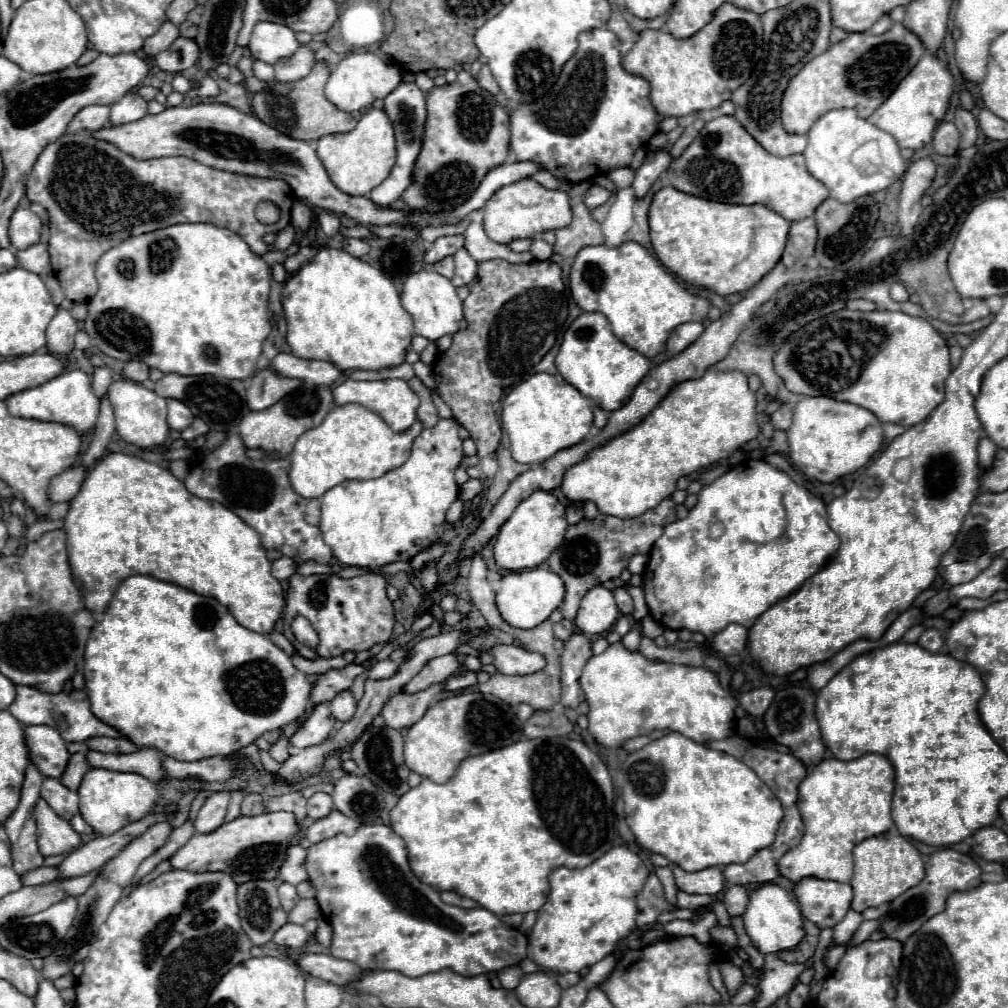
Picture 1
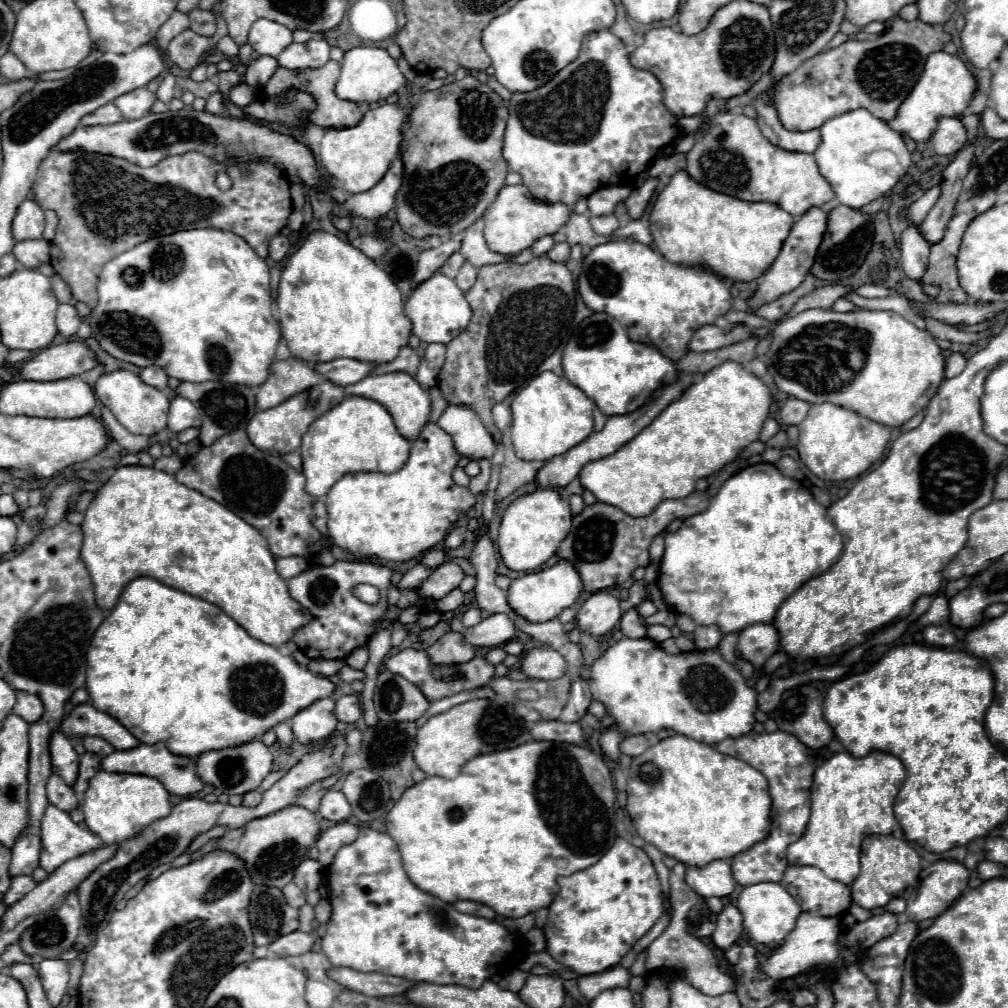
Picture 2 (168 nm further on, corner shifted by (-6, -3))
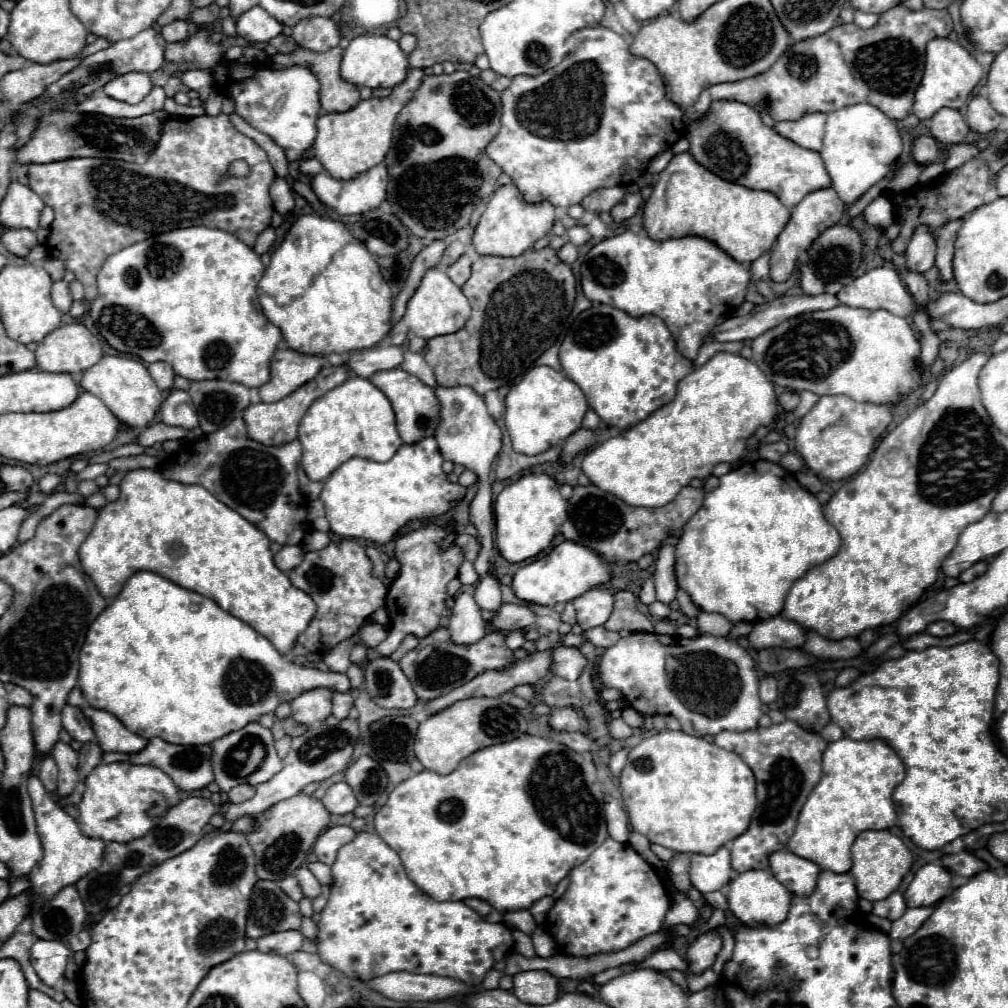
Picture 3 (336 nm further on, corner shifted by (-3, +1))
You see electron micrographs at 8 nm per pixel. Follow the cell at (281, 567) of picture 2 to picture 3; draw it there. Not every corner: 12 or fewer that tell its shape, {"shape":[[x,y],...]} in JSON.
{"shape":[[283,546],[275,554],[279,570],[295,568],[301,564],[301,546]]}

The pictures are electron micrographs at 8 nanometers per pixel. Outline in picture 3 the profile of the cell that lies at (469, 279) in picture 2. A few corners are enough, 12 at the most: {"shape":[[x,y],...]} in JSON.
{"shape":[[463,254],[447,268],[447,276],[463,286],[471,276],[471,258]]}

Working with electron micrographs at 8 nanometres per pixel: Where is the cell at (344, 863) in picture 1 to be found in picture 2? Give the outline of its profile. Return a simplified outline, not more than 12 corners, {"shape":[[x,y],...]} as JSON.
{"shape":[[362,826],[326,870],[332,966],[480,988],[518,950]]}

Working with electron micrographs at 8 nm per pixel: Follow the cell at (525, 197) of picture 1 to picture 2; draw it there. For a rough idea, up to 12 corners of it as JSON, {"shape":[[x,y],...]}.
{"shape":[[504,186],[484,214],[484,238],[518,254],[570,218],[560,202]]}

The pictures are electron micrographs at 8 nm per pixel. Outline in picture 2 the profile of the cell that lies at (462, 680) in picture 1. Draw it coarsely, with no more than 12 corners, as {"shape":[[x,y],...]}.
{"shape":[[412,648],[390,656],[388,672],[416,684],[428,700],[486,686],[494,666],[472,658],[432,666]]}

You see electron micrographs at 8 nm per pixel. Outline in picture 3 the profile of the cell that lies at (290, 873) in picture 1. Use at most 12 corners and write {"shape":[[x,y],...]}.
{"shape":[[309,868],[297,870],[299,886],[307,898],[321,894],[321,884]]}

